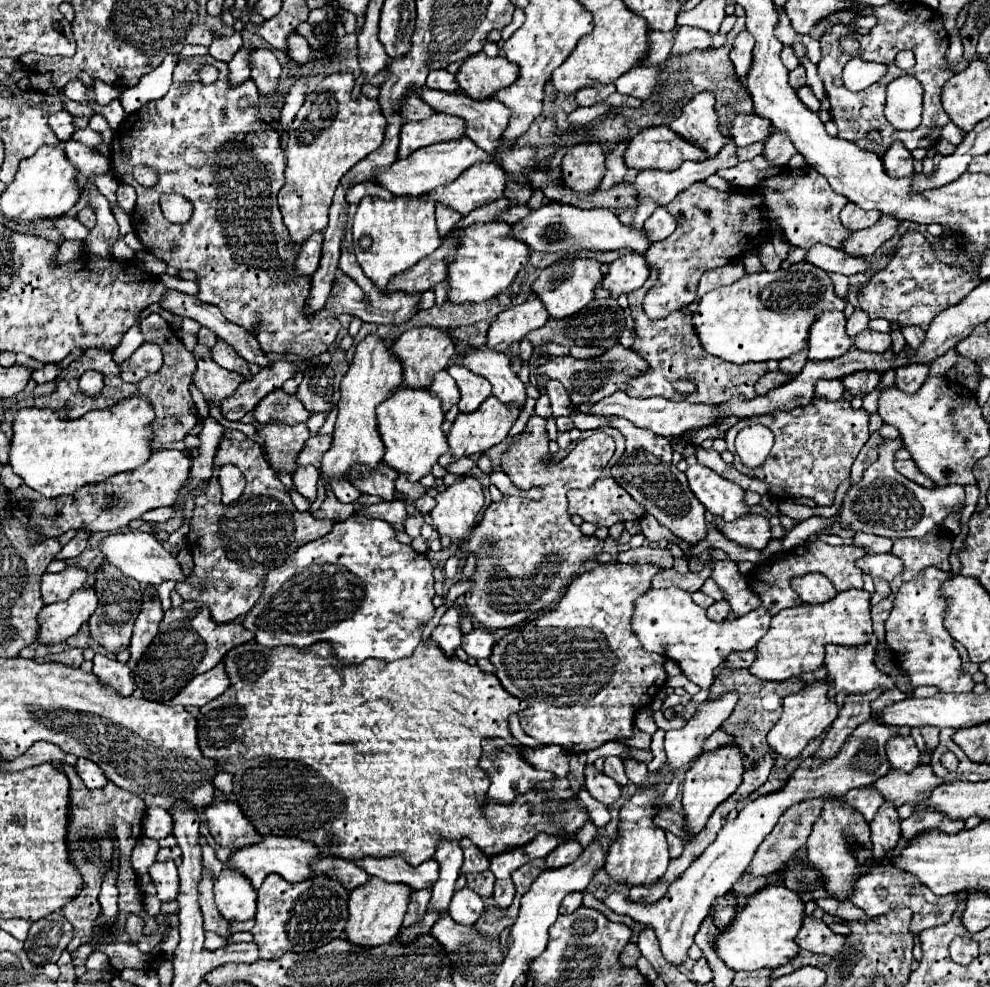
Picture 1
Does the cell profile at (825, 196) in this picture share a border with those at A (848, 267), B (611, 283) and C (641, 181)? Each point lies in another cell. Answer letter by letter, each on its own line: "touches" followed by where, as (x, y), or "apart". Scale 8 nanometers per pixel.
A: touches (824, 244)
B: touches (645, 259)
C: touches (684, 190)

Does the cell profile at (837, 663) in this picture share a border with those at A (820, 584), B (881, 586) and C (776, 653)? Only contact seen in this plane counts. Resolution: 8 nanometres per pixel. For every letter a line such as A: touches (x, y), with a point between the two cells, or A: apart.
A: apart
B: apart
C: touches (840, 645)

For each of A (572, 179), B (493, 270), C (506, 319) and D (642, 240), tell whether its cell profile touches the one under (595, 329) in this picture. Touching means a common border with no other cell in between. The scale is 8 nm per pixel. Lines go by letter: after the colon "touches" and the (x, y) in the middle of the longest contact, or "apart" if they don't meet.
A: apart
B: apart
C: touches (538, 328)
D: apart

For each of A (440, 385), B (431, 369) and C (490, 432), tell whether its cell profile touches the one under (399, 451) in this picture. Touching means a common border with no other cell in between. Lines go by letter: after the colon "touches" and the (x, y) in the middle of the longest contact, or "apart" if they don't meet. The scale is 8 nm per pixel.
A: touches (438, 399)
B: touches (415, 388)
C: touches (444, 452)

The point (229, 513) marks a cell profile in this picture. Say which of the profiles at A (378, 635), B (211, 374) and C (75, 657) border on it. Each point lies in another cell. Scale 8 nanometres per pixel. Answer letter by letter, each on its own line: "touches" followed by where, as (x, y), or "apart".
A: touches (282, 564)
B: apart
C: apart

